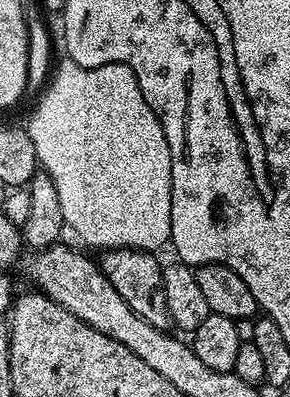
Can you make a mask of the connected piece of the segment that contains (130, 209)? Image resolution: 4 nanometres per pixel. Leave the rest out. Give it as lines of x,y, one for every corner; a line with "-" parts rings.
66,57
60,59
60,63
58,60
54,64
53,74
38,96
38,98
40,97
39,104
36,105
31,120
25,123
25,130
27,136
33,141
38,166
51,178
57,189
57,201
61,201
64,224
70,230
72,227
76,237
91,247
158,252
158,247
162,243
166,244
171,238
171,154
169,153
169,141
165,141
165,133
157,112
145,101
145,97
141,93
141,85
137,81
133,69
120,63
110,63
100,67
82,67

